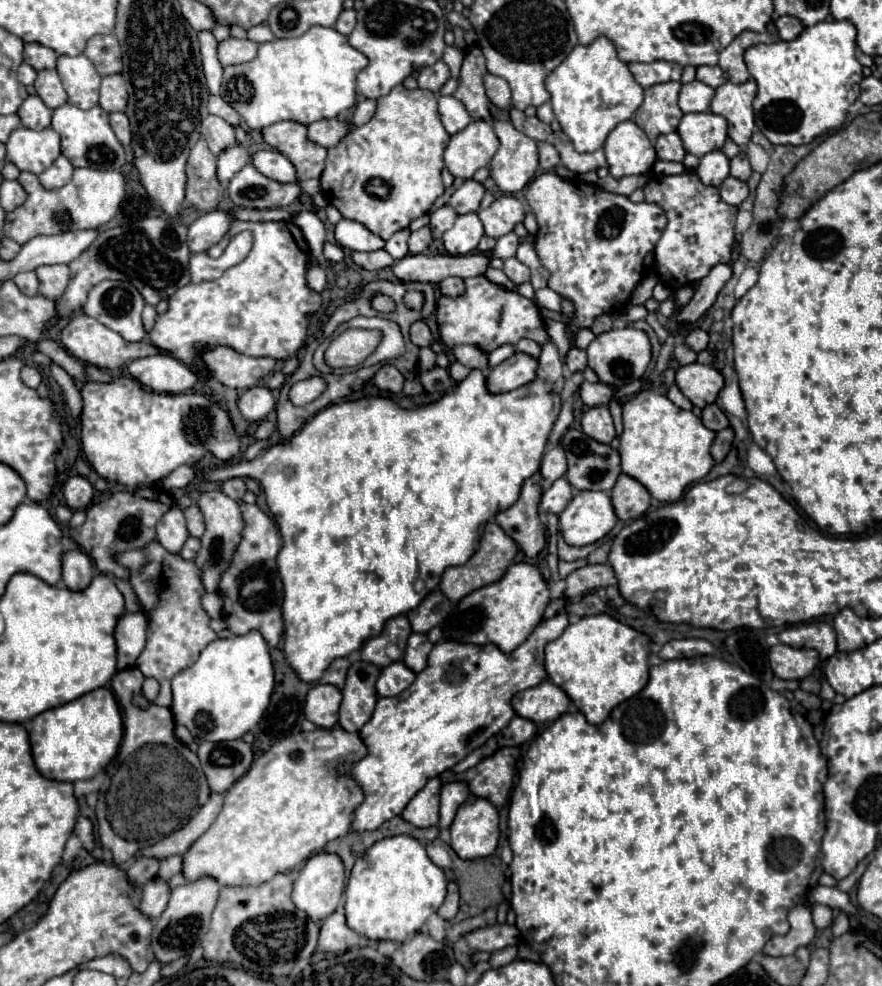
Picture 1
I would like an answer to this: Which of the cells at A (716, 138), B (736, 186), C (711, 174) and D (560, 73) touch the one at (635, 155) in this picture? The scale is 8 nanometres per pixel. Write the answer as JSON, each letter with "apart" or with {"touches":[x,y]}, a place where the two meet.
{"A":"apart","B":"apart","C":"apart","D":{"touches":[613,128]}}

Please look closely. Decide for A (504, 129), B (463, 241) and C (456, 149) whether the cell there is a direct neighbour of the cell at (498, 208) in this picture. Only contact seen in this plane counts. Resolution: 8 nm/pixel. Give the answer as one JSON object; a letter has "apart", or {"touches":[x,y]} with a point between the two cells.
{"A":{"touches":[509,193]},"B":{"touches":[481,222]},"C":"apart"}

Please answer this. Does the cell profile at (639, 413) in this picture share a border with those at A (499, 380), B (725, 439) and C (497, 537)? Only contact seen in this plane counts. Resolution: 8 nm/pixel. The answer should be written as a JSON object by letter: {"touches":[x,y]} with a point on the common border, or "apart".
{"A":"apart","B":{"touches":[710,449]},"C":"apart"}

